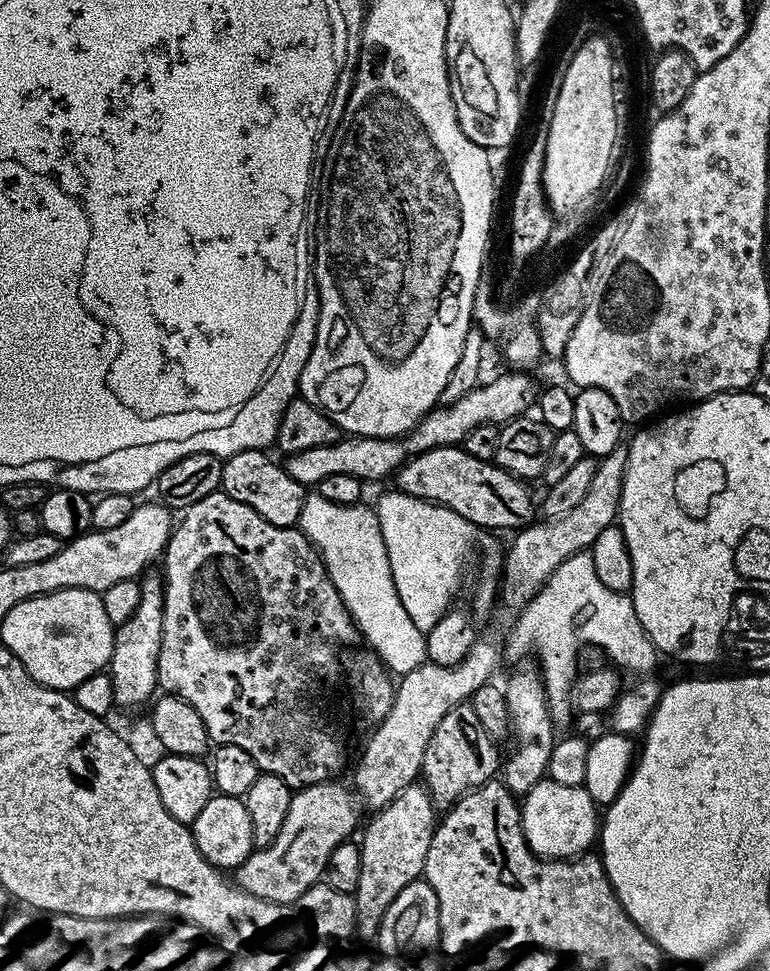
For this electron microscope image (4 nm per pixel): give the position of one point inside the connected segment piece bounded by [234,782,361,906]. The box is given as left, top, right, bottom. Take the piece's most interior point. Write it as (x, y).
(321, 817)

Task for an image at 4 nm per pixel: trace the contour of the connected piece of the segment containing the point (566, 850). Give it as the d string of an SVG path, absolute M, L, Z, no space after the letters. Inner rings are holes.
M549 778L538 781L537 784L522 797L522 803L520 804L520 821L522 822L522 830L524 831L526 842L530 846L530 850L535 856L543 856L546 860L566 860L575 858L581 854L587 853L589 849L591 849L588 847L590 847L591 844L593 847L598 840L598 805L591 800L590 794L587 793L587 790L583 786L562 786L561 783Z

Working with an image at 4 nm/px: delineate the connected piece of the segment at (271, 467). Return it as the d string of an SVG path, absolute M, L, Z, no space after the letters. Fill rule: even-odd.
M255 448L242 450L238 454L227 457L224 460L220 488L230 498L234 498L234 502L242 502L242 506L250 506L250 510L266 518L266 522L283 528L295 528L300 522L306 486L290 478L283 463L275 464L268 455L267 451Z

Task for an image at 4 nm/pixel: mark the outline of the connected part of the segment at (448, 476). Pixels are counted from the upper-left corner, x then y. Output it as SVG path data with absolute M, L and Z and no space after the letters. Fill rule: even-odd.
M441 446L426 450L412 457L394 473L395 487L414 498L441 504L476 524L481 530L487 528L528 527L538 516L538 504L532 501L532 492L520 477L499 468L491 460L474 458L466 454L462 446Z

